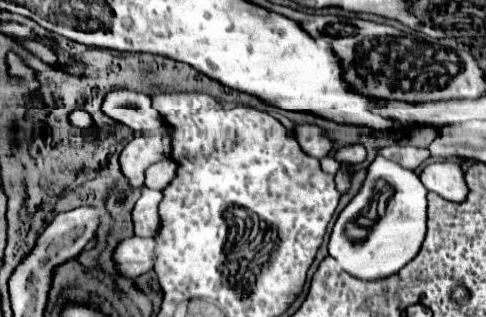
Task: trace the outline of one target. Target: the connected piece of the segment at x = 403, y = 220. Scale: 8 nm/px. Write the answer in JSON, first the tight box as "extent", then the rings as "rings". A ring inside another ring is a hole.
{"extent":[327,156,427,280],"rings":[[[377,156],[369,166],[361,192],[339,214],[327,248],[329,256],[333,256],[347,274],[359,280],[381,280],[397,274],[397,270],[407,266],[419,254],[425,234],[427,188],[415,172],[399,166],[393,160]],[[381,194],[391,194],[383,216],[379,212]]]}

